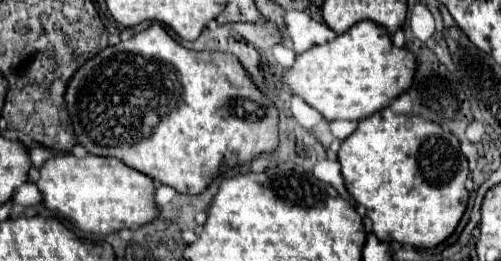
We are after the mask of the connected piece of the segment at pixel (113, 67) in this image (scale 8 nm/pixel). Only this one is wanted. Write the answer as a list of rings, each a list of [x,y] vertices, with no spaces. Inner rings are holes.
[[[159,23],[89,59],[73,75],[65,99],[77,139],[89,153],[115,157],[187,195],[203,193],[223,165],[237,167],[279,145],[279,111],[257,89],[241,61],[233,53],[185,49]]]

